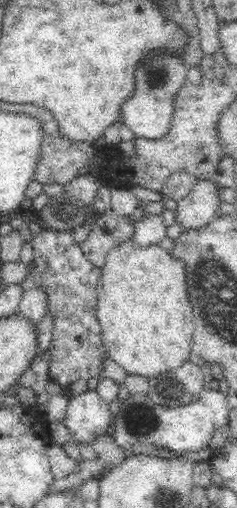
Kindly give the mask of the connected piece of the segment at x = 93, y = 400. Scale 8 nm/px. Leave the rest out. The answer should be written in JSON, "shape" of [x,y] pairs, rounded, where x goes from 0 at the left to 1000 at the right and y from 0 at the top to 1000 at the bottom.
{"shape":[[[392,756],[380,766],[321,774],[291,787],[278,837],[312,848],[312,872],[376,870],[397,856],[464,850],[481,815],[447,783],[422,780]]]}

